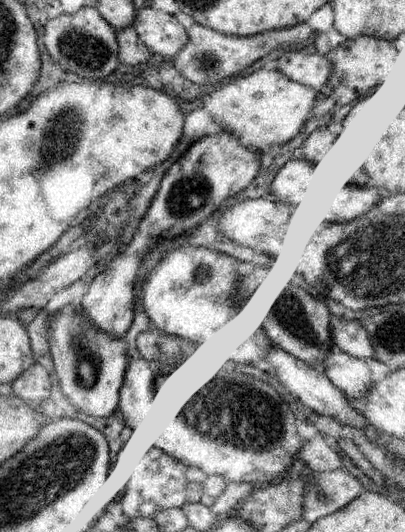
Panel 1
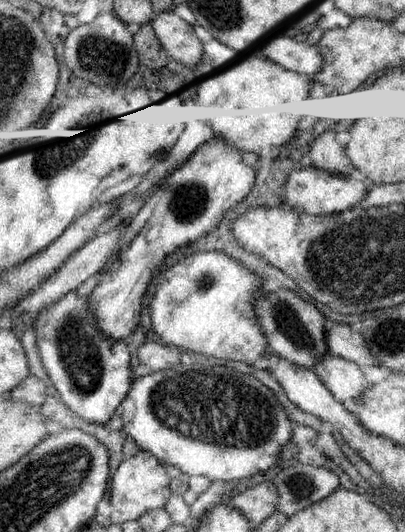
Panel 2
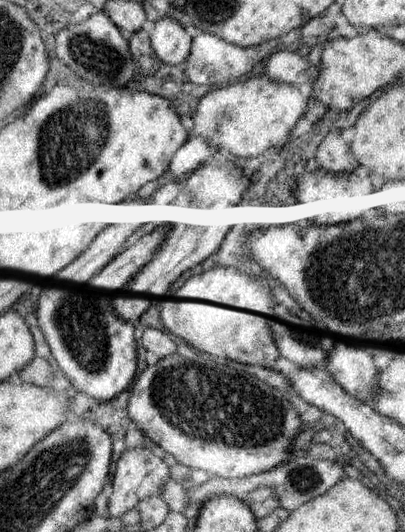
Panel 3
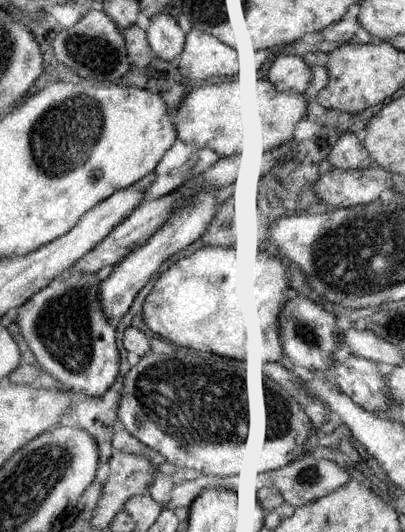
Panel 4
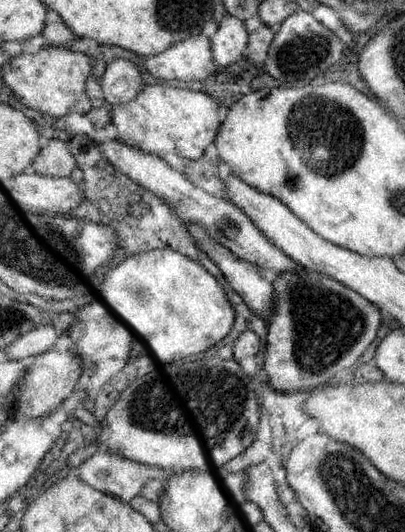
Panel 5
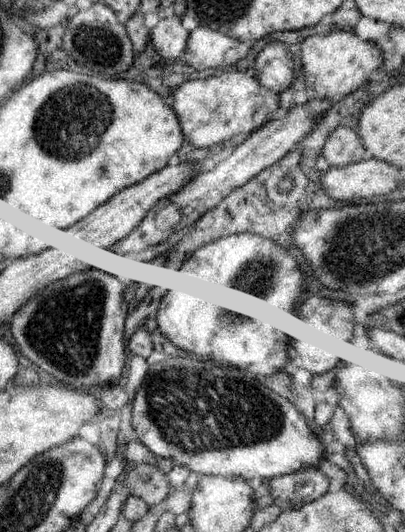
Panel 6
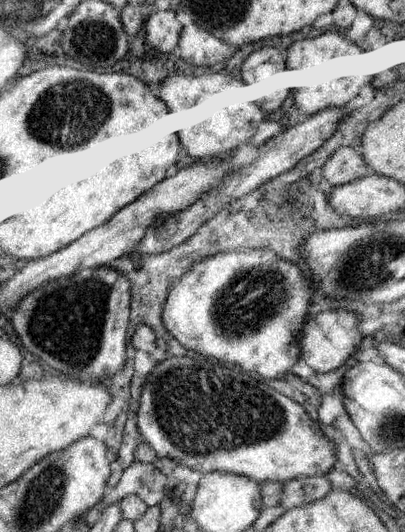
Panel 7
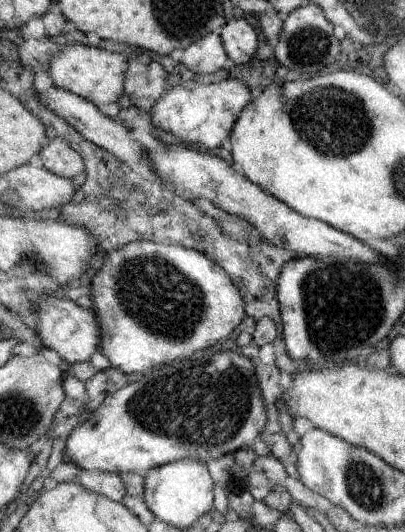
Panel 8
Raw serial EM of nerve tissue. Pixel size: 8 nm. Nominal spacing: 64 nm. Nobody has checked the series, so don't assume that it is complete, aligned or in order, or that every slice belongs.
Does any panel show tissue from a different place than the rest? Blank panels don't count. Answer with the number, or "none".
none

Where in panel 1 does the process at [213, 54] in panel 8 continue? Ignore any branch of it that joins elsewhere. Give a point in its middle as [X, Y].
[212, 56]

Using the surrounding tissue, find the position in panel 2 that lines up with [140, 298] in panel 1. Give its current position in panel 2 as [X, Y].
[143, 308]

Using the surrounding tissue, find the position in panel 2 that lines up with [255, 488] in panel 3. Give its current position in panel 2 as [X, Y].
[252, 489]

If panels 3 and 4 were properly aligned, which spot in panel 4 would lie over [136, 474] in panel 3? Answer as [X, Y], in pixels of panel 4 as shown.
[129, 476]

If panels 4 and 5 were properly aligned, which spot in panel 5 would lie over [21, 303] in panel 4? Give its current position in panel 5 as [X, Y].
[370, 305]

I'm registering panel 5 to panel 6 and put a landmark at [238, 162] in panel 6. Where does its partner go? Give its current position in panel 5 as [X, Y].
[160, 177]

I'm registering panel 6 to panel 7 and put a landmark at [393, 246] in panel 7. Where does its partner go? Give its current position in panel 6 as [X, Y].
[392, 231]

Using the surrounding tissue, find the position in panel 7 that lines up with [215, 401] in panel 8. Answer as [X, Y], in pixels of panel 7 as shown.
[191, 407]

